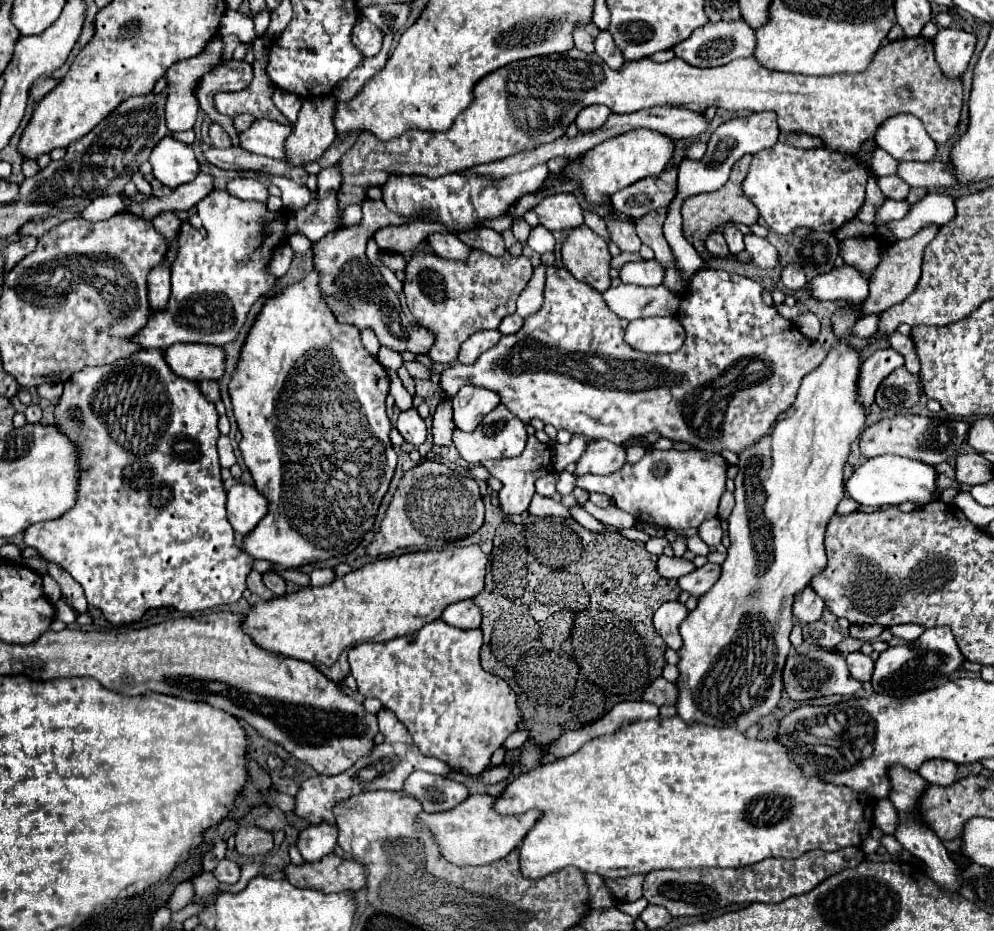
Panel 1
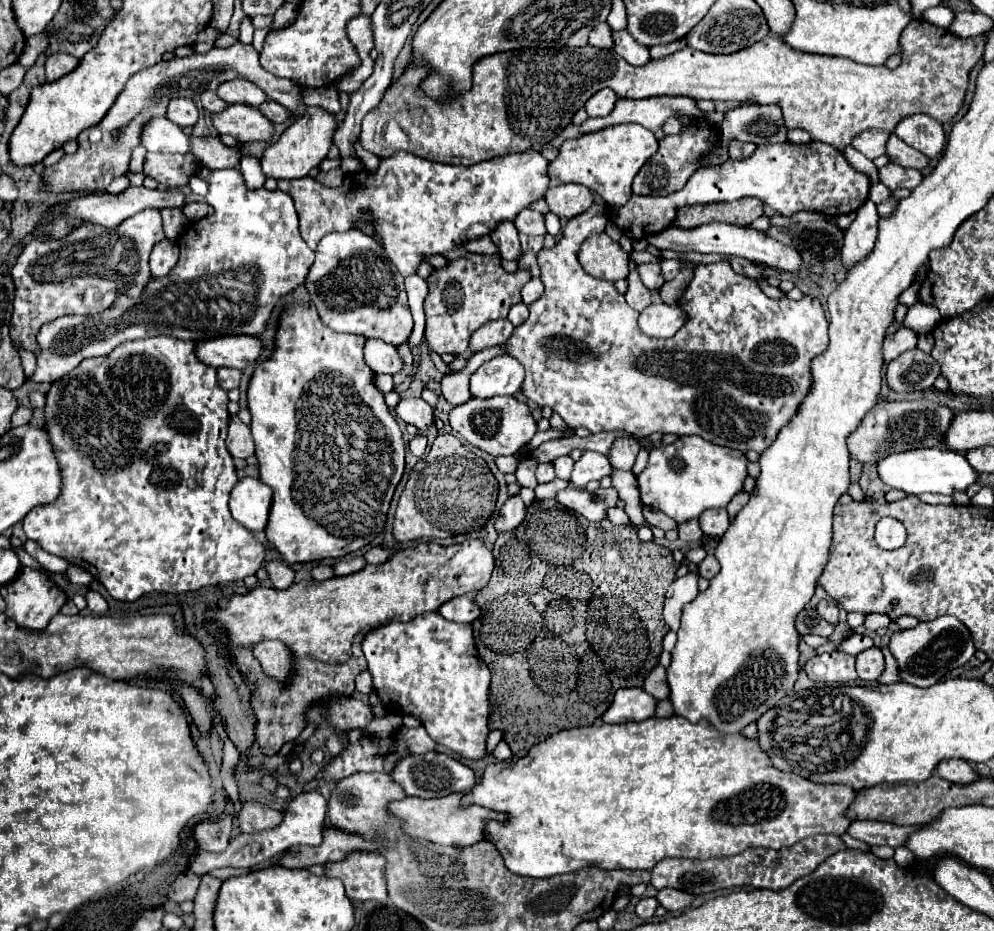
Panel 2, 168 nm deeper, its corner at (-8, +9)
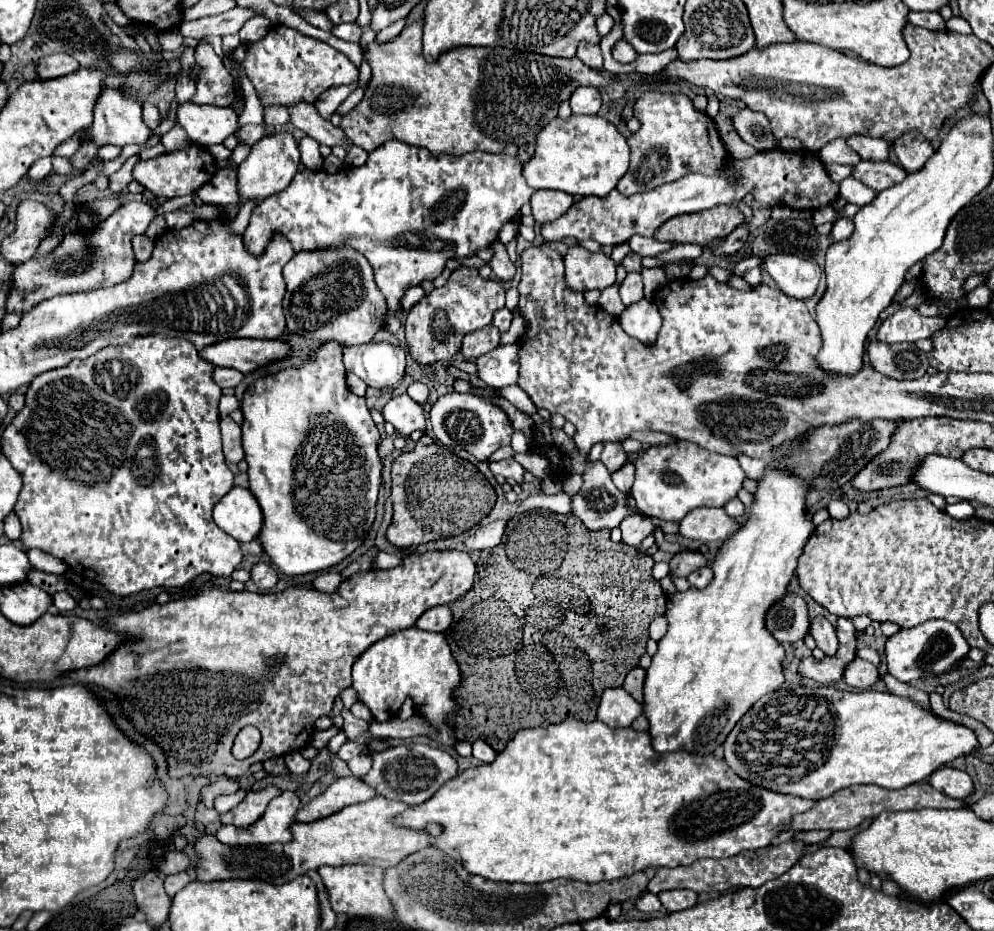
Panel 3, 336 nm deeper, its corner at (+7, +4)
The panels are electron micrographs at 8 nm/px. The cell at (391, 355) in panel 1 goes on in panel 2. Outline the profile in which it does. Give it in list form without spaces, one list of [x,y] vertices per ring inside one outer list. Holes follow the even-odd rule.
[[[412,275],[406,279],[406,293],[408,293],[408,303],[410,303],[410,311],[414,315],[414,333],[412,337],[408,339],[407,343],[414,345],[414,343],[420,343],[422,341],[422,333],[424,333],[424,299],[428,295],[428,283],[418,277],[418,275]]]

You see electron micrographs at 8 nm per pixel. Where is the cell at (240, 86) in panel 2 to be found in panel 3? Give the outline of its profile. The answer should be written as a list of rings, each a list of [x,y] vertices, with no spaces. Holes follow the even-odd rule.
[[[205,40],[195,48],[195,60],[201,66],[201,76],[197,78],[197,92],[193,96],[195,104],[211,106],[231,106],[235,100],[235,86],[223,60],[215,54],[213,46]]]

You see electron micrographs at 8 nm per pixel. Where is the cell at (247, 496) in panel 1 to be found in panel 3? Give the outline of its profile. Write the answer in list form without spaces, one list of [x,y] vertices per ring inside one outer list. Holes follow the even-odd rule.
[[[233,486],[221,498],[221,502],[215,504],[213,518],[223,532],[239,542],[255,540],[263,524],[263,514],[255,496],[249,492],[249,488],[241,486]]]

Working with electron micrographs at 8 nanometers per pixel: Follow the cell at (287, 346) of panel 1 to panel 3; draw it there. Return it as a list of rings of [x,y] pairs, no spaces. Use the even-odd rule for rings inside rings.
[[[323,342],[321,348],[311,350],[311,356],[307,362],[301,364],[301,368],[287,368],[283,372],[275,372],[275,374],[267,374],[263,378],[259,378],[253,386],[249,386],[245,390],[243,402],[241,402],[241,412],[243,412],[243,450],[245,450],[245,462],[249,464],[249,490],[253,492],[253,496],[257,498],[261,510],[263,510],[263,528],[259,532],[259,542],[263,546],[263,550],[267,552],[267,556],[271,558],[271,562],[289,576],[299,576],[299,574],[307,574],[307,572],[319,572],[325,570],[329,566],[339,564],[343,558],[347,558],[355,548],[359,548],[375,520],[375,504],[377,504],[377,494],[381,488],[381,472],[383,472],[383,460],[377,452],[379,448],[379,430],[375,426],[375,422],[371,420],[369,408],[365,404],[365,398],[355,396],[349,386],[347,386],[347,372],[345,366],[341,362],[341,346],[335,342]]]

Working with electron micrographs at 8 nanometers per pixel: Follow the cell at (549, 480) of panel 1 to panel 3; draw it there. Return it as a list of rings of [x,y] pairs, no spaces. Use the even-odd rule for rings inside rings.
[[[513,458],[509,460],[497,460],[497,462],[489,462],[489,468],[493,474],[499,474],[503,478],[513,478],[517,484],[523,484],[523,466],[519,462],[515,462]]]

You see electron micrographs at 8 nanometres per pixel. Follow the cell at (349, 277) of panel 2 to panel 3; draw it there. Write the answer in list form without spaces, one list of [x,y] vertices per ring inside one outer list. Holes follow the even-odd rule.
[[[333,246],[297,252],[283,268],[287,294],[283,300],[287,330],[313,340],[337,340],[341,346],[369,344],[385,318],[385,296],[377,290],[367,258],[349,248]]]

